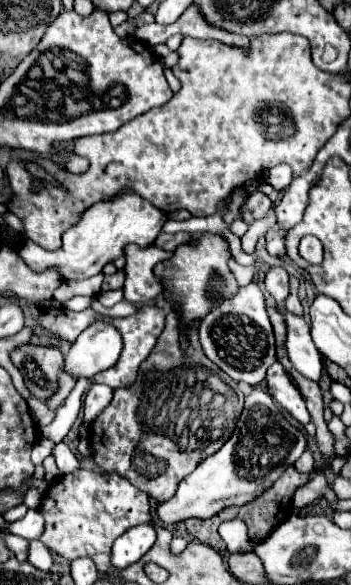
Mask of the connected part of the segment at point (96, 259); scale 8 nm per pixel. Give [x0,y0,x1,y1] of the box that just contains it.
[18,192,166,280]

